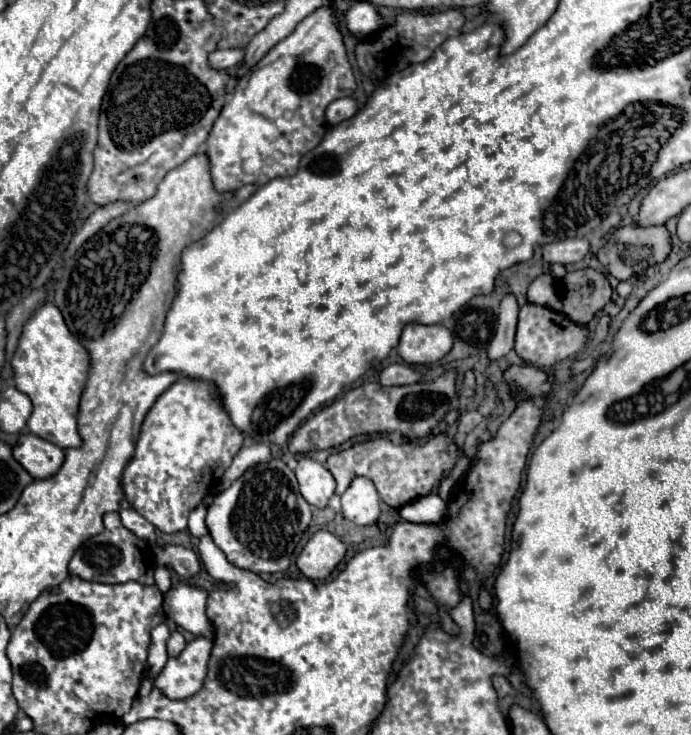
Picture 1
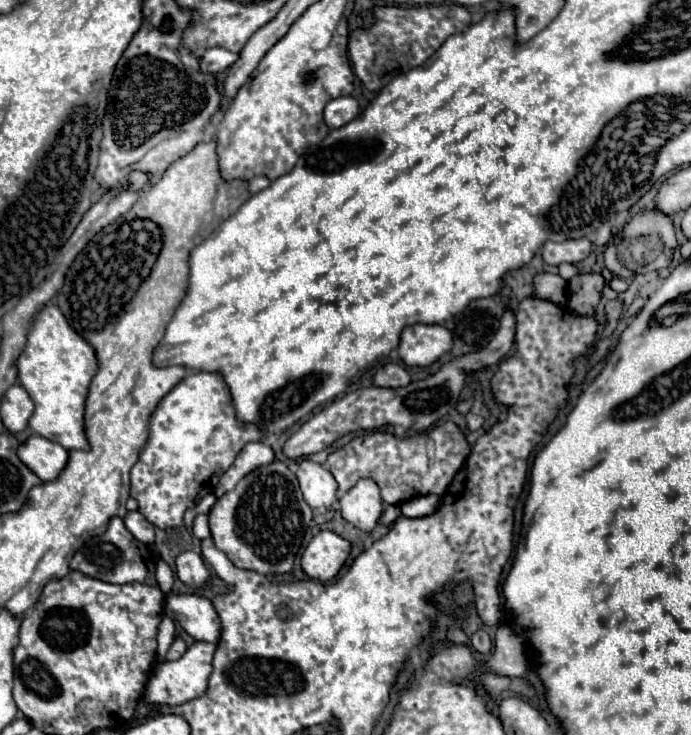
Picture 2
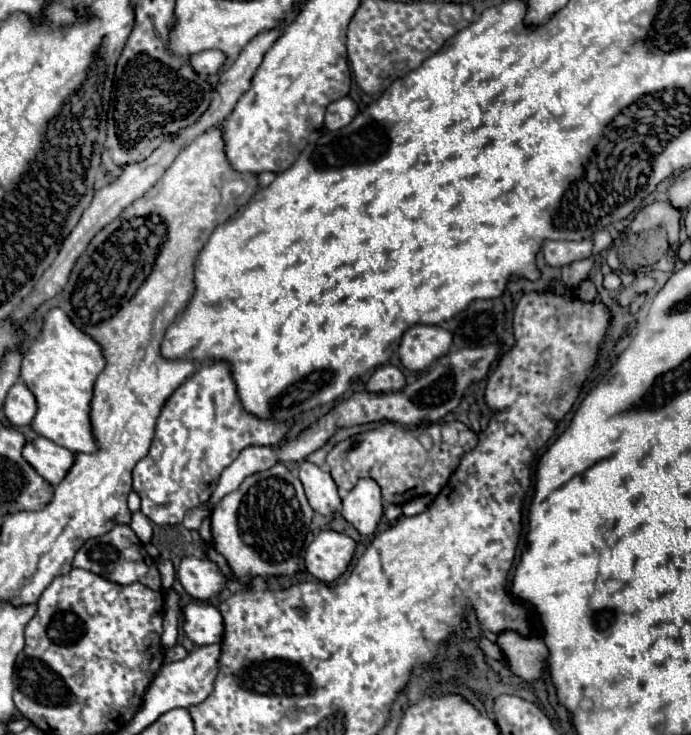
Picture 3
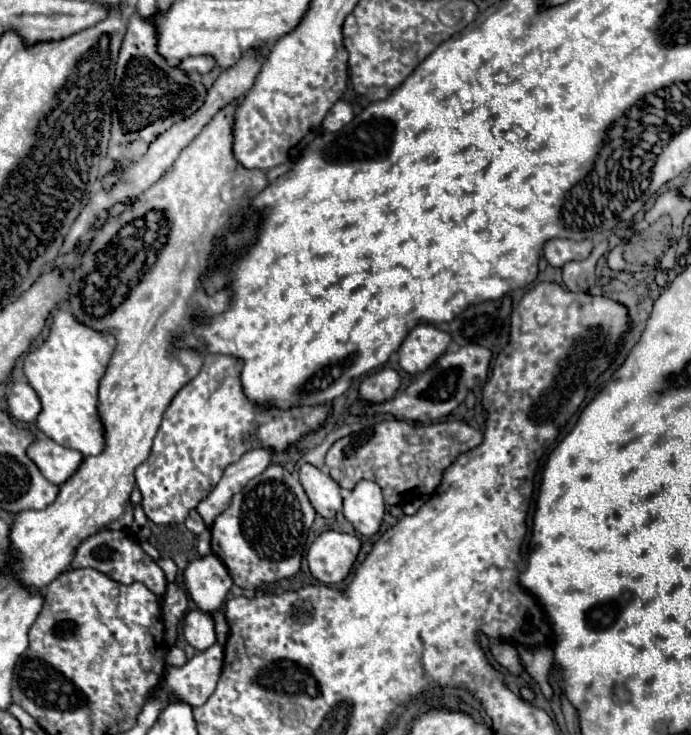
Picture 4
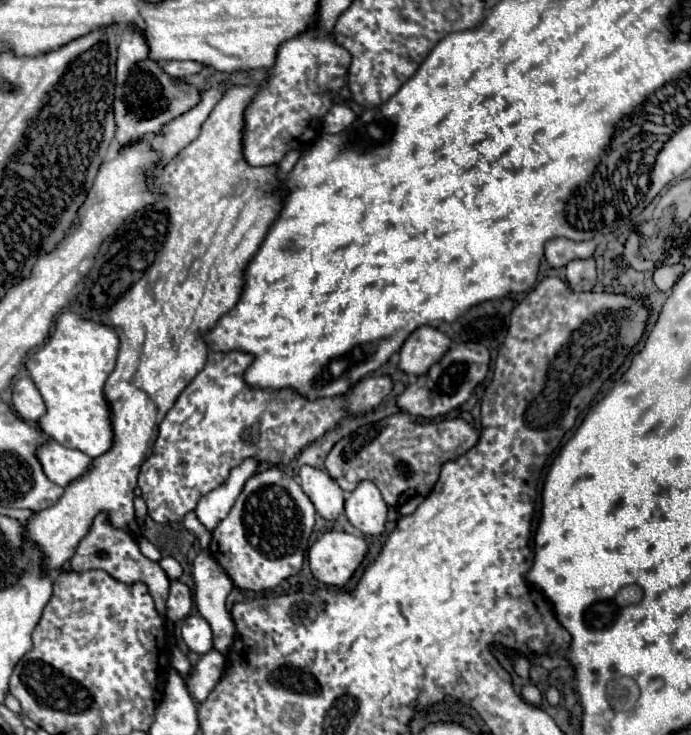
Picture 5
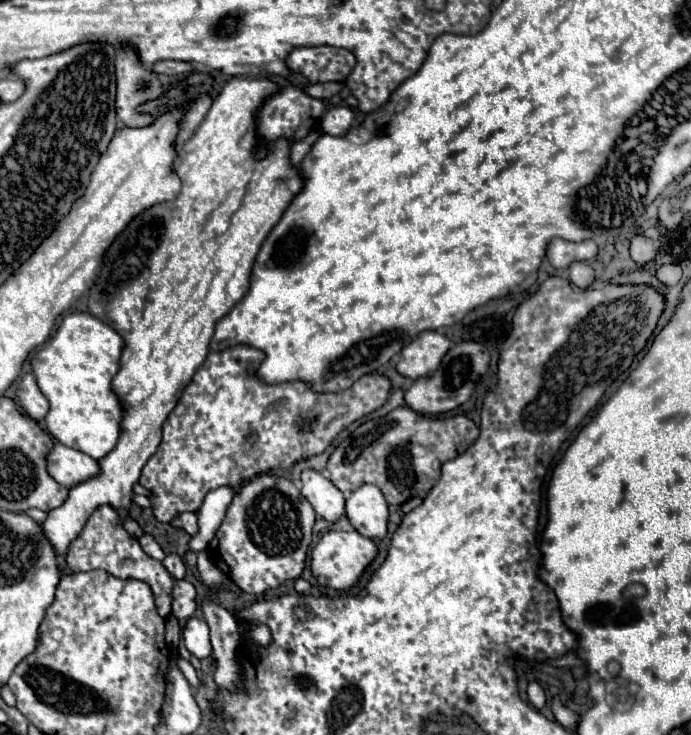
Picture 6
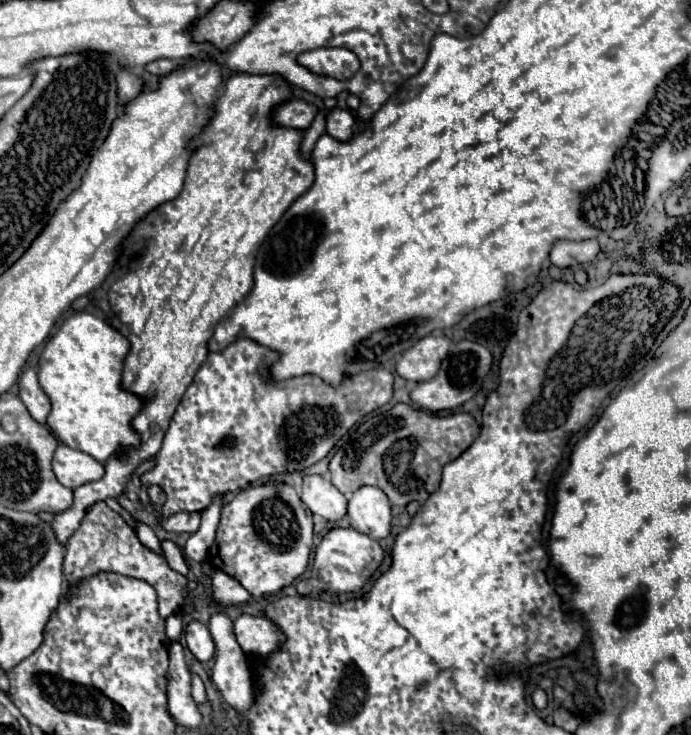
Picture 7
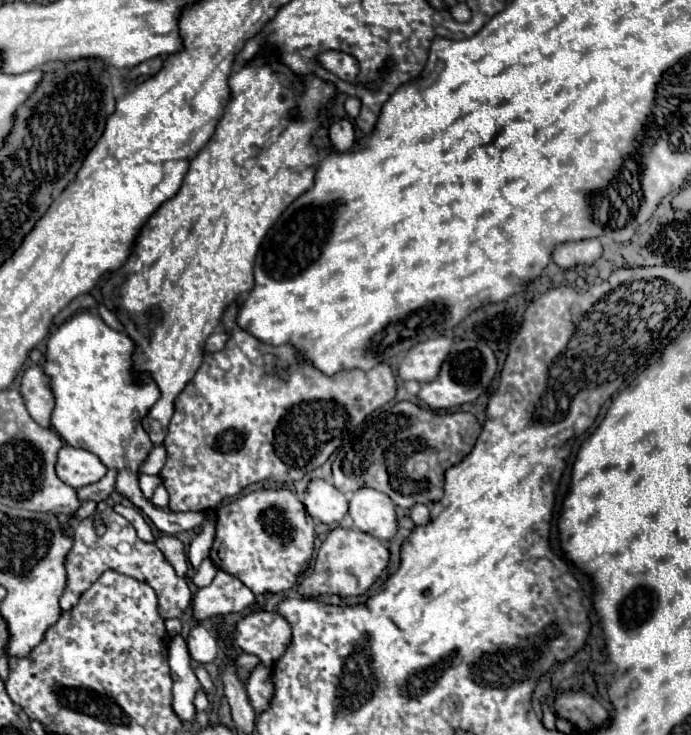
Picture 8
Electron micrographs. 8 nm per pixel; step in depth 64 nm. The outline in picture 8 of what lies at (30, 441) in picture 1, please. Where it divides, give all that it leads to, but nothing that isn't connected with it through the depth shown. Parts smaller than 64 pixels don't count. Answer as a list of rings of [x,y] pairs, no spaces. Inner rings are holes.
[[[64,446],[58,452],[58,464],[56,464],[56,474],[60,480],[64,480],[72,488],[82,488],[88,484],[94,484],[100,480],[108,468],[102,464],[102,460],[82,448],[72,448]]]

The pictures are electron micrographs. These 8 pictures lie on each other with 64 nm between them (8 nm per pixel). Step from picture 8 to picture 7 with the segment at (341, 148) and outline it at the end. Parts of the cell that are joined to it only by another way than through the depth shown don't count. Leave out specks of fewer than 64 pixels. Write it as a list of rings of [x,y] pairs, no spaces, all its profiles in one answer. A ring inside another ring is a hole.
[[[334,110],[326,118],[326,132],[338,142],[348,142],[354,136],[352,126],[354,126],[354,116],[350,110]]]

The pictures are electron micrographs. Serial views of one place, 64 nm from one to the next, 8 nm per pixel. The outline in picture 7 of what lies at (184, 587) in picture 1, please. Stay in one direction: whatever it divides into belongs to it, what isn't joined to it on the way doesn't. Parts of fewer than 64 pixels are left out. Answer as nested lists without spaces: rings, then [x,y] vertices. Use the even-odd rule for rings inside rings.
[[[190,622],[186,628],[186,646],[200,662],[208,662],[214,658],[216,644],[202,622]]]

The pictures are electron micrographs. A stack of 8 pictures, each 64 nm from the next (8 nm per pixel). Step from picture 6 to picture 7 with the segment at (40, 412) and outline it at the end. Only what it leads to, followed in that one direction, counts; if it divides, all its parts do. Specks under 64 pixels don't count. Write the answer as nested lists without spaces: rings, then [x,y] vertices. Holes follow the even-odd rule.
[[[28,368],[22,372],[20,376],[20,400],[24,402],[24,406],[28,408],[30,416],[40,422],[40,424],[46,424],[46,418],[48,418],[48,412],[52,408],[50,404],[50,398],[46,396],[46,392],[42,390],[40,382],[38,382],[38,374],[36,370]]]

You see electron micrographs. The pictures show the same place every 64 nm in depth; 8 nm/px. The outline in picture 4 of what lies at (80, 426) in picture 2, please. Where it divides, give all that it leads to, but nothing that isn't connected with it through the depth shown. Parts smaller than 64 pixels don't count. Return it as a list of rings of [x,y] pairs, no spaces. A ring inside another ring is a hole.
[[[54,310],[48,338],[24,358],[24,374],[42,400],[42,412],[36,418],[38,430],[60,446],[74,448],[84,456],[96,456],[104,450],[104,426],[98,414],[98,386],[116,348],[110,332],[96,332],[80,324],[72,312]]]

